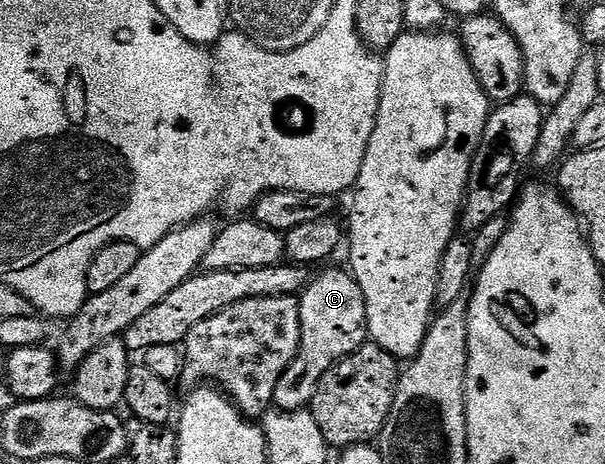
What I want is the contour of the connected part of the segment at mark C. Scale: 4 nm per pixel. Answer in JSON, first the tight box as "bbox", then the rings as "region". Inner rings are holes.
{"bbox":[274,268,369,413],"region":[[[324,268],[322,271],[324,273],[319,273],[310,278],[309,284],[302,293],[298,294],[297,300],[299,302],[299,314],[301,315],[301,343],[299,344],[299,354],[293,359],[293,363],[289,363],[289,367],[285,371],[285,375],[281,375],[281,380],[277,382],[277,391],[275,392],[275,404],[274,408],[284,409],[286,413],[296,413],[298,409],[307,409],[310,406],[313,395],[317,395],[317,387],[321,383],[321,379],[326,375],[329,370],[331,370],[334,365],[339,364],[351,354],[357,352],[357,350],[368,344],[369,334],[367,331],[367,312],[365,311],[365,295],[361,291],[361,287],[355,282],[355,278],[351,276],[350,272],[346,268],[343,269],[327,269]]]}

